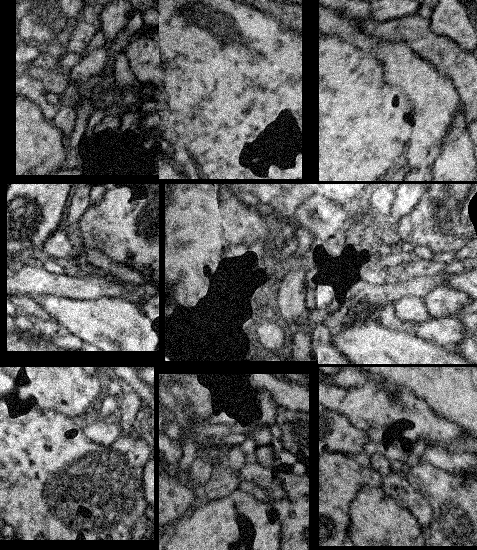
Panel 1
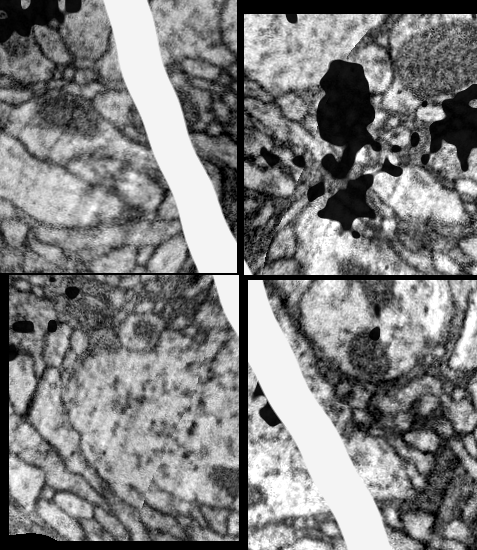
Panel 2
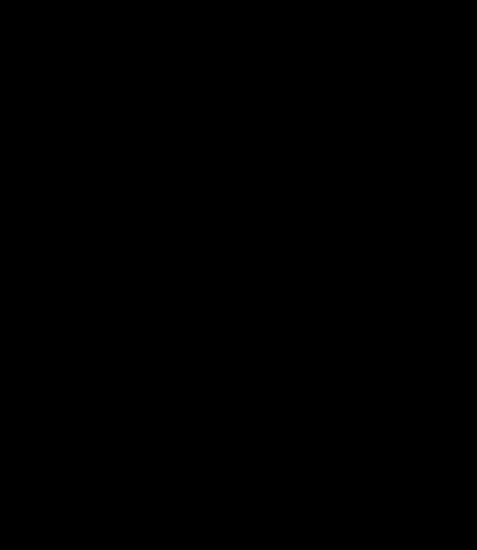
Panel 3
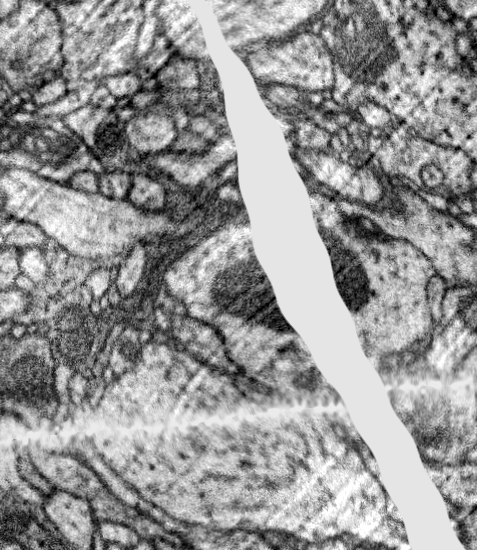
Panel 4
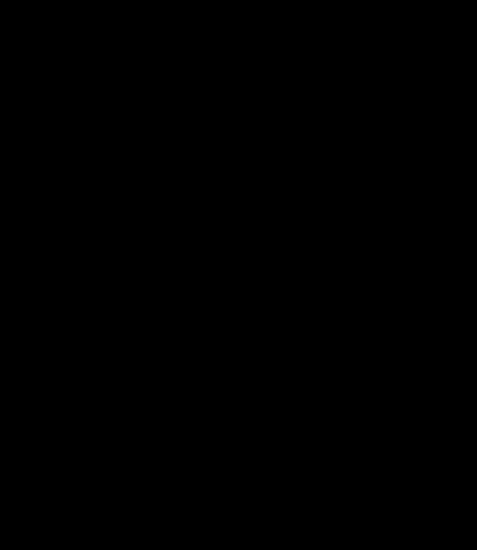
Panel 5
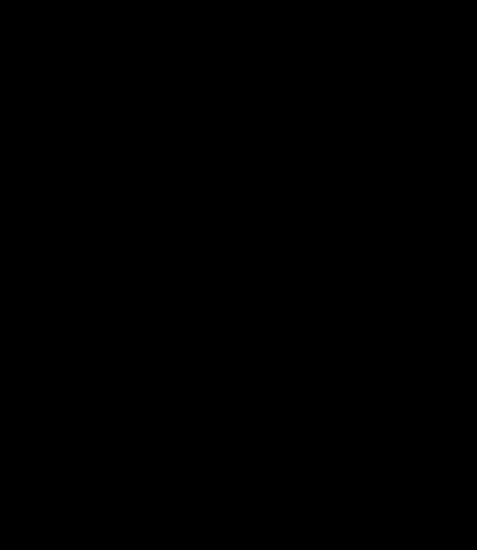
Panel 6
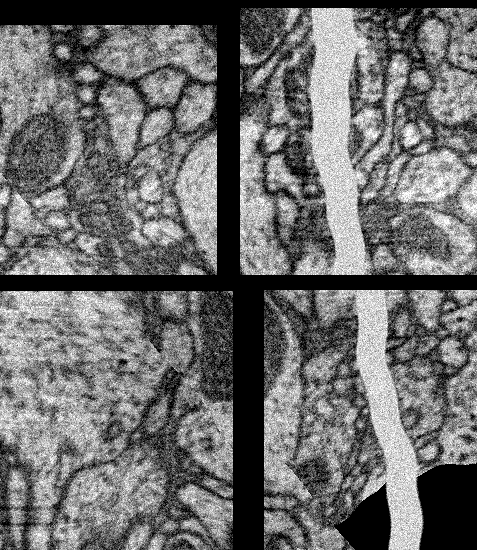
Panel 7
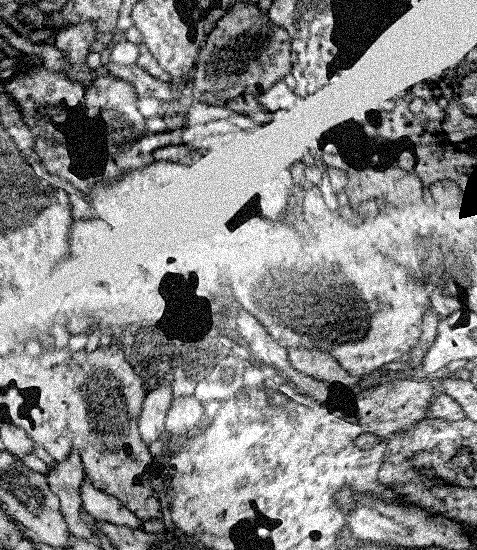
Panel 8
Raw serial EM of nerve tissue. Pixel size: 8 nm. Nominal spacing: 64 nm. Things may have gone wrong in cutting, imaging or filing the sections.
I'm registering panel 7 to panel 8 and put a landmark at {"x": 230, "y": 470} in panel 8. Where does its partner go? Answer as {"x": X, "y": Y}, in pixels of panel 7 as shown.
{"x": 79, "y": 301}

